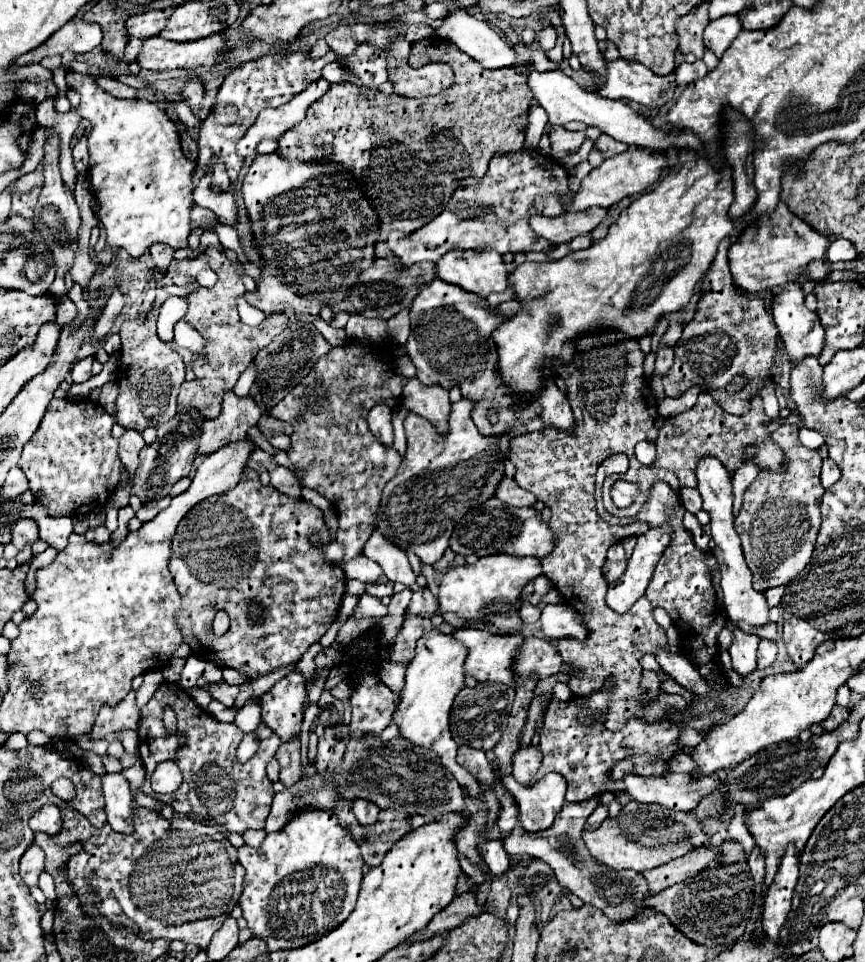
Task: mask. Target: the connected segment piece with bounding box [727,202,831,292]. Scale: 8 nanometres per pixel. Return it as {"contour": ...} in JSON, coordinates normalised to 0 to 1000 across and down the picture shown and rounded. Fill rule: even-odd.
{"contour":[[[903,210],[898,214],[896,227],[889,225],[889,231],[877,229],[877,235],[861,237],[859,243],[845,254],[840,268],[843,268],[843,281],[847,293],[852,299],[861,304],[882,304],[887,299],[903,297],[917,289],[924,289],[935,272],[951,270],[958,252],[961,247],[940,239],[926,227],[914,222],[910,214]],[[901,218],[908,218],[908,227],[905,220]]]}

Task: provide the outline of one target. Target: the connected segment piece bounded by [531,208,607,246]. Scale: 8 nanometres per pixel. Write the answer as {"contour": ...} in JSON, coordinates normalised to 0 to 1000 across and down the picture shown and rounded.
{"contour":[[[681,216],[674,220],[653,220],[644,227],[621,225],[614,227],[614,237],[632,247],[639,256],[646,256],[651,252],[662,249],[669,243],[686,241],[702,225],[702,216]]]}

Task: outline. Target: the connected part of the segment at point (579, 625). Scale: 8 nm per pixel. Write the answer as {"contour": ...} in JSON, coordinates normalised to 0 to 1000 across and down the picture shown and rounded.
{"contour":[[[632,628],[625,638],[625,655],[635,665],[646,663],[676,665],[681,659],[674,640],[658,628],[644,628],[644,630]]]}

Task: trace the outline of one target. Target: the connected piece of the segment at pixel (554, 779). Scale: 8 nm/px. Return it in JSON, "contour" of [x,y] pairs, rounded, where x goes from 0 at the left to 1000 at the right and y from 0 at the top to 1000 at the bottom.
{"contour":[[[635,802],[614,819],[598,815],[588,805],[582,809],[582,817],[595,827],[600,854],[612,865],[632,863],[653,834],[653,809],[644,802]]]}

